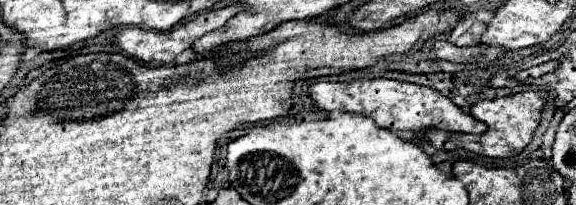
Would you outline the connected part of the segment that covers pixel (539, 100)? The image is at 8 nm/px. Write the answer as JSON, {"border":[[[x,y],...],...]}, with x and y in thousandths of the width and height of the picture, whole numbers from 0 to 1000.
{"border":[[[908,444],[880,473],[863,473],[852,493],[832,493],[818,512],[818,571],[845,610],[845,639],[839,659],[814,659],[814,649],[780,649],[780,639],[762,639],[762,629],[741,629],[734,639],[734,668],[745,688],[745,707],[759,727],[814,727],[828,756],[845,756],[845,766],[887,766],[901,746],[908,717],[918,707],[925,639],[939,580],[939,532],[950,502],[953,454],[943,444]]]}

